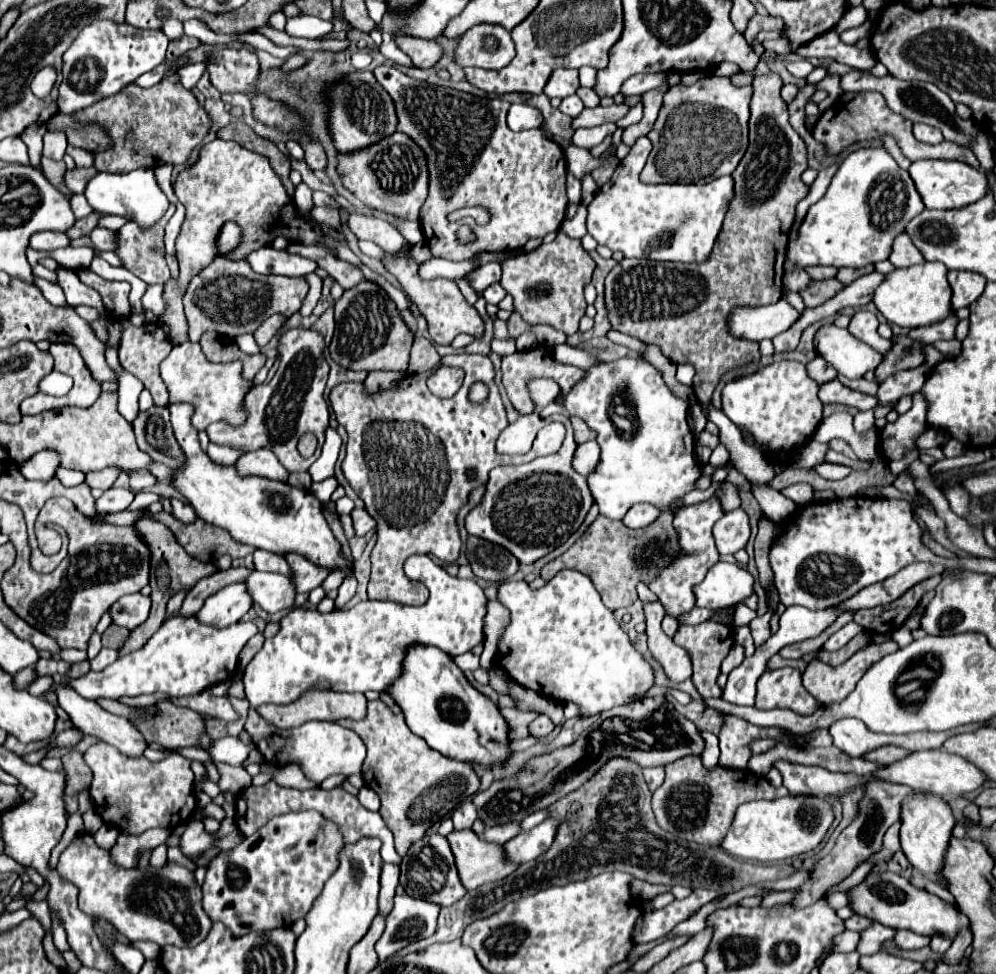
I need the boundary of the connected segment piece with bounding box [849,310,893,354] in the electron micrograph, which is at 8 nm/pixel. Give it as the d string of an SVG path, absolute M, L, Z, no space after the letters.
M861 310L861 312L853 314L851 324L849 324L849 332L857 340L861 340L861 342L869 344L871 348L875 348L877 352L885 354L885 352L889 352L893 348L893 342L891 340L885 340L885 338L881 338L877 334L877 324L879 322L877 322L877 316L875 314L871 314L867 310Z

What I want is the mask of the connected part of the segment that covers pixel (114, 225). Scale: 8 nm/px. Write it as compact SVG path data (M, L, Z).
M105 215L98 222L99 227L104 227L110 230L119 230L128 220L121 216Z

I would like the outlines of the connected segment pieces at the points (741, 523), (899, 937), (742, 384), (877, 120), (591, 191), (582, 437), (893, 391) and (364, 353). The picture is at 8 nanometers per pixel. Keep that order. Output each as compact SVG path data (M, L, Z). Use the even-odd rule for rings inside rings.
M741 508L727 512L713 526L713 538L715 538L719 554L735 554L737 550L745 548L749 534L751 534L749 518Z
M895 930L895 938L893 942L897 942L899 948L903 950L917 950L917 948L923 948L923 946L929 946L931 938L927 936L921 936L921 934L915 934L911 930Z
M791 360L773 362L723 388L723 414L739 430L755 438L753 448L767 450L767 454L775 458L775 464L789 466L793 460L791 456L813 438L823 418L823 404L817 398L817 388L819 384L807 376L803 364Z
M867 90L867 92L845 92L841 94L839 100L819 116L811 134L817 142L825 144L827 154L831 154L831 156L839 156L843 150L847 150L853 144L875 142L875 140L881 140L883 136L889 134L889 136L895 138L897 146L901 148L901 152L911 162L921 160L921 158L949 158L949 160L961 160L965 164L971 164L971 166L979 168L979 162L977 162L975 154L971 152L971 148L957 148L955 144L949 144L949 142L941 142L941 144L935 144L935 146L917 142L911 134L911 122L905 120L901 114L895 114L893 110L889 110L881 92Z
M591 174L589 176L585 176L585 180L583 180L583 204L589 204L589 200L593 200L593 196L595 196L595 192L597 192L597 184L595 184L595 180L591 178Z
M571 416L571 424L573 424L573 430L575 430L575 442L577 442L577 444L583 444L583 442L595 438L595 432L593 432L581 418Z
M923 364L915 370L897 372L897 376L891 376L889 380L885 380L885 384L879 386L879 392L877 392L879 404L897 402L905 394L919 392L927 380L927 374L929 374L929 368L923 368Z
M361 282L353 290L345 290L335 302L335 334L329 344L331 358L347 370L397 370L405 372L413 334L401 320L391 298L375 284Z

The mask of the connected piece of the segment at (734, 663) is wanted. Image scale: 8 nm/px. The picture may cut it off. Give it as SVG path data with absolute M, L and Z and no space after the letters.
M735 644L733 646L733 652L729 652L729 656L723 660L723 666L721 666L721 674L729 674L733 668L737 668L741 662L743 662L745 654L743 654L743 646L741 644Z

